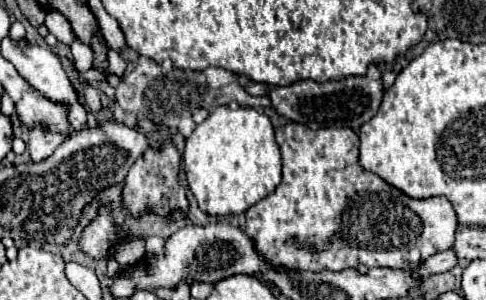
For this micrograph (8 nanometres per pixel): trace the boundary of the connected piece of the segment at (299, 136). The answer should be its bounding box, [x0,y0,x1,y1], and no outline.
[244,123,458,271]

